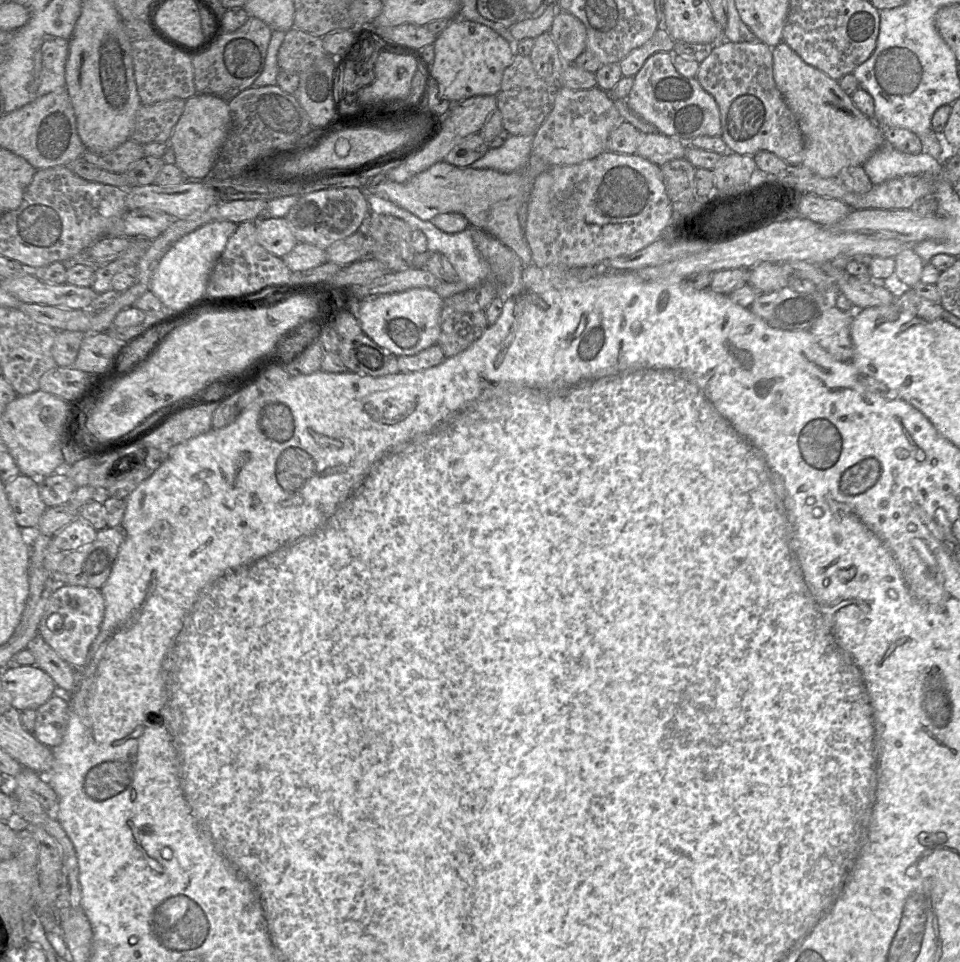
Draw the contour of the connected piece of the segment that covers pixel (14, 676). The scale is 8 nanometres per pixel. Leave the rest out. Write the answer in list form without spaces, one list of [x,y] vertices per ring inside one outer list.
[[[10,665],[2,670],[8,702],[18,711],[38,709],[57,693],[54,680],[37,665]]]

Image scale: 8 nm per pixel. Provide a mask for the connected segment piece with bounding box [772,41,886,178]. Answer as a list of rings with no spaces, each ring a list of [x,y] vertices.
[[[783,41],[772,48],[772,54],[775,84],[796,117],[804,137],[803,166],[823,178],[836,177],[844,168],[863,165],[877,150],[886,144],[880,127],[855,106],[851,96],[842,90],[837,80],[804,62]]]

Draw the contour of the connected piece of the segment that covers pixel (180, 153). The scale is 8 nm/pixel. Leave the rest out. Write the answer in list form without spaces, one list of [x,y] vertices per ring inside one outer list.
[[[197,93],[185,101],[181,117],[175,125],[169,144],[175,155],[175,165],[187,180],[203,180],[212,170],[229,129],[228,102],[218,96]]]

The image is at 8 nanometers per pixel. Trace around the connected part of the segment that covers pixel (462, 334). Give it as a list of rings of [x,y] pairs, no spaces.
[[[463,292],[454,294],[443,299],[437,345],[445,358],[453,357],[480,338],[487,327],[485,310],[468,303]]]

